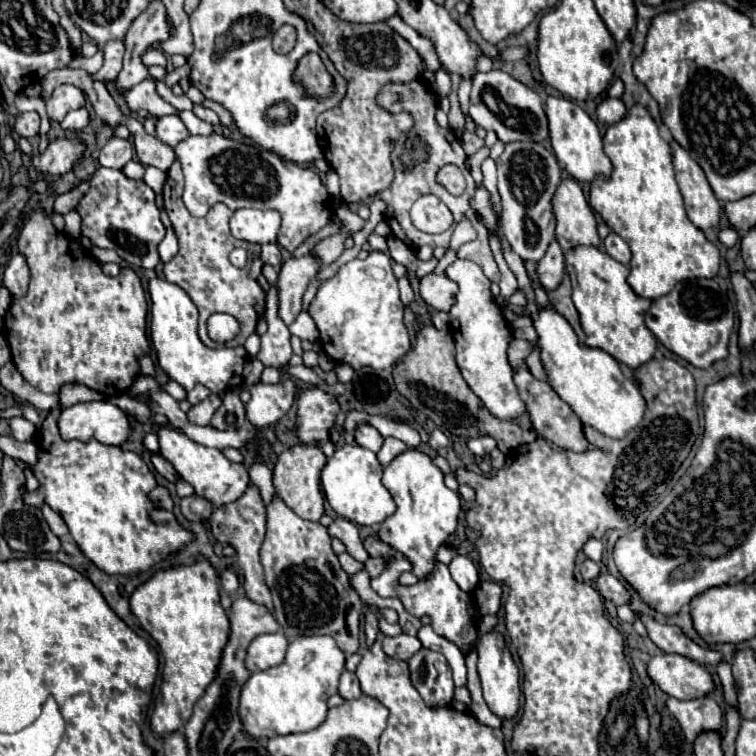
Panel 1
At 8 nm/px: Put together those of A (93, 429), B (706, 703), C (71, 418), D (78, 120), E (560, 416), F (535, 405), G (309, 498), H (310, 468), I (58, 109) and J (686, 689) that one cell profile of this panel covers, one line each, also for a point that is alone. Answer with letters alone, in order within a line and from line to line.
A C
B
D
E F
G H
I
J

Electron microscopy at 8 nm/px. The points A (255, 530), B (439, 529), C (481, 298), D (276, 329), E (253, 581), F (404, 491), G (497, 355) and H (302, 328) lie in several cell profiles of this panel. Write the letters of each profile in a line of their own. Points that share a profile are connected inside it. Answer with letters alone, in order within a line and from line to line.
A E
B F
C G
D
H

